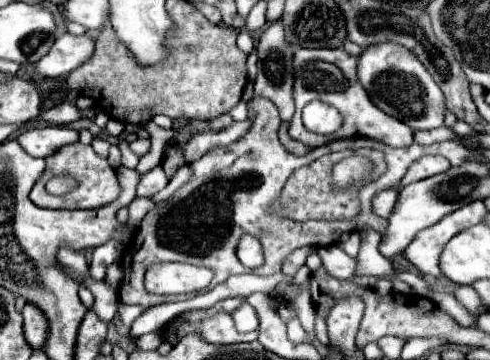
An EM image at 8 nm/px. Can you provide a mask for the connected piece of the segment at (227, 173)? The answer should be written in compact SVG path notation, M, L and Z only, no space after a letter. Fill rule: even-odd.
M254 99L250 101L248 105L248 115L252 115L252 131L248 131L248 135L244 135L244 139L240 139L240 143L232 145L232 147L226 147L224 151L212 151L212 155L206 155L204 159L196 161L196 163L190 163L192 165L192 171L194 171L194 177L182 187L178 189L168 201L162 201L156 205L156 209L152 209L142 225L138 227L138 231L134 233L134 239L132 243L124 249L122 253L122 259L120 259L120 265L122 265L122 271L124 271L124 279L120 283L120 289L118 289L118 297L122 303L126 305L144 305L144 307L150 307L150 305L158 305L160 301L170 301L170 299L182 299L182 295L152 295L146 291L144 287L144 273L150 265L154 263L162 263L162 261L180 261L180 263L190 263L190 265L202 265L202 267L208 267L214 271L214 279L212 279L212 285L208 289L212 289L214 285L226 281L230 275L238 275L238 273L248 273L250 269L244 267L238 257L236 257L236 245L238 245L238 239L242 233L252 233L260 239L262 247L264 247L264 265L252 273L256 275L274 275L274 273L280 273L282 271L282 263L284 259L298 247L304 247L304 245L332 245L340 239L342 233L352 233L352 231L358 231L360 227L368 225L372 227L374 231L378 231L380 235L384 235L386 227L388 227L388 221L384 217L378 217L374 211L372 211L372 199L376 193L384 191L384 189L396 189L402 181L402 177L406 175L408 167L418 159L418 157L424 157L424 155L442 155L446 157L454 167L460 165L462 161L468 161L472 157L472 149L468 149L466 145L462 147L460 141L442 141L442 143L434 143L434 145L418 145L418 143L412 143L410 147L406 149L396 149L396 147L390 147L390 145L384 145L380 141L374 141L374 139L368 139L368 137L348 137L348 139L334 139L332 143L326 143L324 147L318 147L314 151L310 151L308 155L294 155L294 153L288 153L284 149L284 145L278 141L278 127L280 127L280 117L278 117L278 111L276 107L272 107L272 103L268 103L268 99ZM360 147L370 147L370 149L380 149L384 151L386 155L386 163L388 163L388 171L374 183L366 183L362 189L360 189L360 203L362 203L362 213L356 217L356 219L350 219L350 221L304 221L304 223L296 223L292 219L282 219L282 217L272 217L270 213L270 207L274 205L274 201L280 197L282 193L282 187L284 183L288 181L288 177L292 175L294 169L300 169L308 163L312 163L314 159L322 157L322 155L328 155L328 153L334 153L334 151L342 151L342 149L360 149Z

